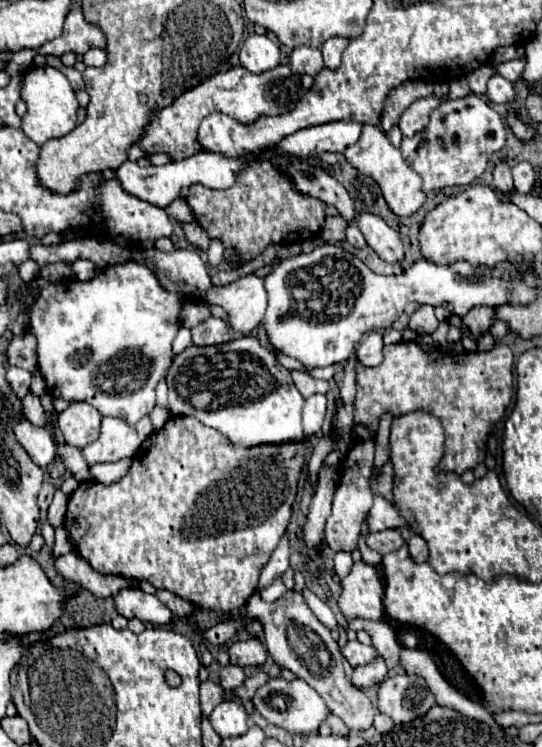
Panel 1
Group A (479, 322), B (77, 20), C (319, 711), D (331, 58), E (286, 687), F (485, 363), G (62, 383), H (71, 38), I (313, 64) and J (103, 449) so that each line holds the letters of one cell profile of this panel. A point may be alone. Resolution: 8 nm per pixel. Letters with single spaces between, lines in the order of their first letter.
A
B H
C E
D
F
G
I
J

